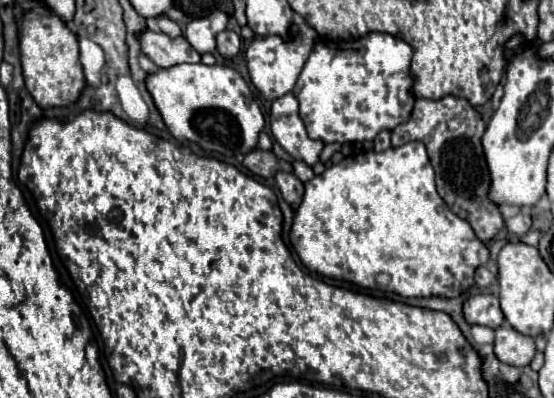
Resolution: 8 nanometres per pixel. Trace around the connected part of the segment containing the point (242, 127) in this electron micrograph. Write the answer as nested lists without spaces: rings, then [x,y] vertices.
[[[179,63],[149,73],[145,85],[169,133],[177,141],[195,141],[205,151],[235,157],[239,163],[247,151],[257,147],[263,115],[253,101],[249,85],[235,69],[205,63]]]

